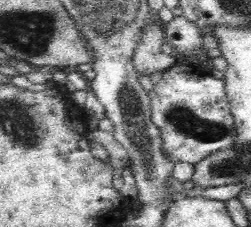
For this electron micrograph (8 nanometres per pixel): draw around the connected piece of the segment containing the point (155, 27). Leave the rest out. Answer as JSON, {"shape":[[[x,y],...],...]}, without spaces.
{"shape":[[[159,20],[150,25],[151,29],[147,32],[147,37],[136,53],[135,67],[140,75],[151,76],[155,73],[162,73],[170,65],[176,63],[173,54],[162,53],[162,45],[164,45],[165,40],[164,30],[160,25]]]}

